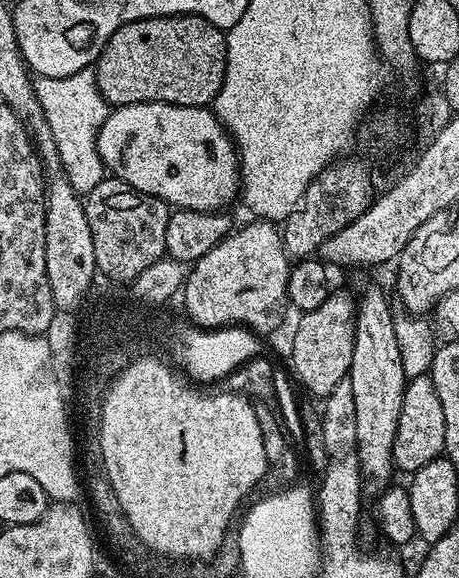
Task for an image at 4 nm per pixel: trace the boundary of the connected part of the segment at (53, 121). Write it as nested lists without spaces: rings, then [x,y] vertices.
[[[86,68],[68,77],[39,76],[33,84],[56,142],[61,172],[66,174],[74,191],[80,197],[85,197],[106,177],[105,163],[99,157],[98,135],[109,115],[110,107],[99,91],[97,72],[93,68]]]

